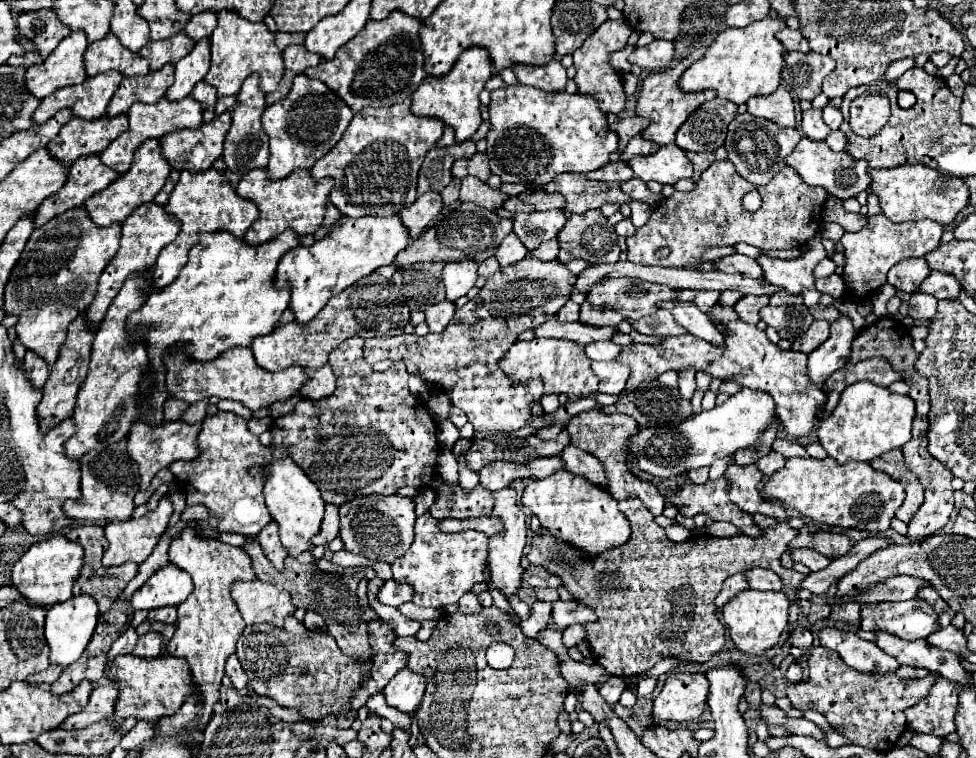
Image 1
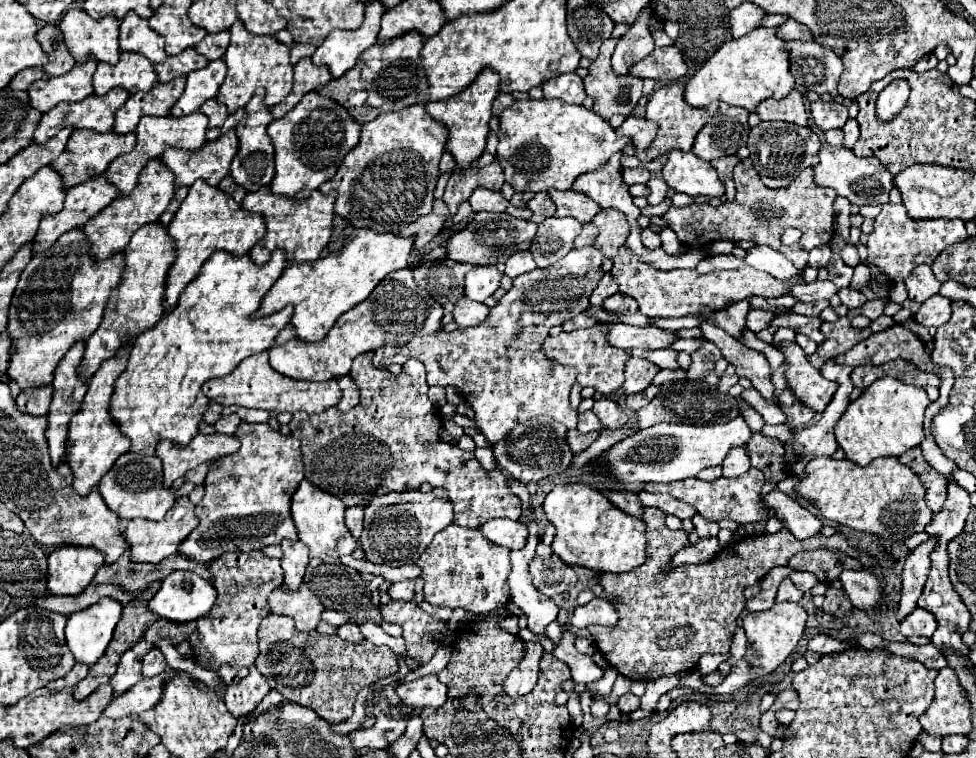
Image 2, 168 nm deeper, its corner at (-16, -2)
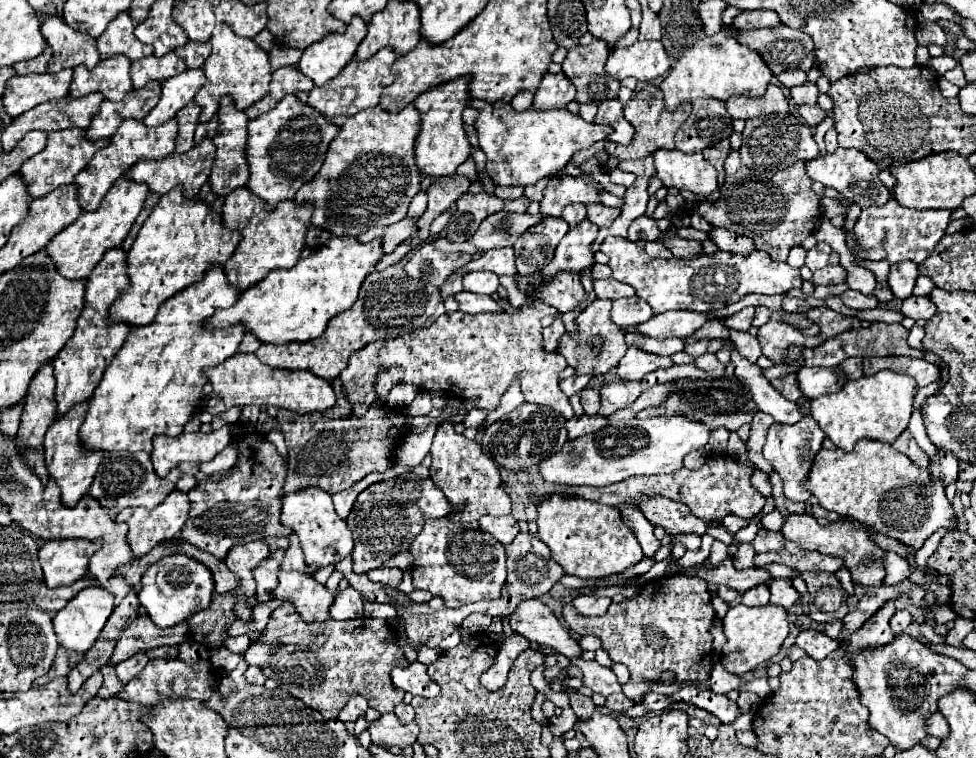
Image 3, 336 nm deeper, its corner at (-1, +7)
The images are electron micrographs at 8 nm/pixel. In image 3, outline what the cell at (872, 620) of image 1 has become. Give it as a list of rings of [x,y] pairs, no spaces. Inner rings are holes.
[[[897,610],[895,616],[891,618],[891,630],[893,634],[901,634],[909,624],[911,624],[911,614],[907,610]]]

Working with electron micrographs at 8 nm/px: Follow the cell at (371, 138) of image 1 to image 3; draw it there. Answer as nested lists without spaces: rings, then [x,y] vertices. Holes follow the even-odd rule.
[[[413,104],[397,114],[389,114],[379,106],[367,108],[349,116],[345,124],[339,128],[337,140],[329,146],[329,156],[321,166],[321,172],[305,184],[295,196],[297,204],[313,204],[311,226],[323,228],[333,236],[359,236],[373,226],[389,226],[407,216],[407,208],[411,198],[419,192],[421,174],[413,160],[413,146],[419,132],[419,112]]]

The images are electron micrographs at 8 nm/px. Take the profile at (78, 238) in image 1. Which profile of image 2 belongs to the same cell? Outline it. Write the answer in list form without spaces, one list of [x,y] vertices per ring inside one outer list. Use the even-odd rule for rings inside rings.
[[[70,229],[68,233],[60,235],[50,249],[40,251],[32,257],[16,285],[8,319],[8,333],[18,345],[16,355],[10,359],[8,375],[20,385],[20,389],[26,389],[28,385],[48,385],[54,379],[56,365],[64,359],[64,353],[68,353],[68,349],[76,341],[86,341],[98,329],[108,297],[120,285],[122,269],[124,253],[114,253],[112,257],[98,261],[90,253],[90,241],[86,233],[82,233],[82,229]]]

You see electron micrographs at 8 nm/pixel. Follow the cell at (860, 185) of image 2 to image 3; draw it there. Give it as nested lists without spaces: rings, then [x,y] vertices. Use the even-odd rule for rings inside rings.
[[[837,148],[837,152],[833,154],[817,156],[807,162],[807,174],[811,176],[811,180],[835,188],[845,200],[851,200],[861,208],[869,208],[873,204],[887,204],[887,200],[891,200],[891,190],[887,190],[885,184],[879,180],[879,172],[879,166],[873,164],[863,152],[845,148]]]

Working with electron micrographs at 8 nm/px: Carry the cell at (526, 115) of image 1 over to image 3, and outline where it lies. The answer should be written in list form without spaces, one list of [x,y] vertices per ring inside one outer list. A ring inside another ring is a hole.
[[[481,110],[475,120],[479,148],[487,156],[485,170],[497,186],[529,186],[541,178],[555,176],[565,168],[571,156],[583,148],[605,140],[611,132],[609,126],[589,124],[569,110]]]

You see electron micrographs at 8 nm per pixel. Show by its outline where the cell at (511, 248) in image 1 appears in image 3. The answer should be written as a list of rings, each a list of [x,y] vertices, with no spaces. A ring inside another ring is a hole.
[[[495,248],[495,250],[489,250],[489,252],[483,252],[483,256],[479,260],[471,260],[465,268],[461,268],[457,274],[453,274],[449,278],[455,280],[457,276],[465,274],[465,270],[489,270],[489,272],[495,272],[497,276],[515,276],[517,270],[515,270],[515,256],[513,256],[513,248]]]

